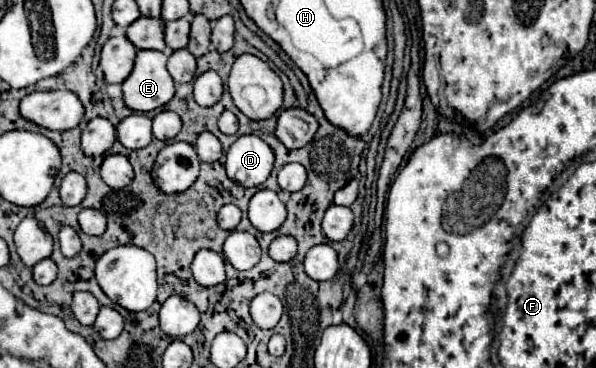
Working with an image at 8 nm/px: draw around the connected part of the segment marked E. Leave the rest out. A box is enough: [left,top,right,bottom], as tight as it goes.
[121,51,175,113]

